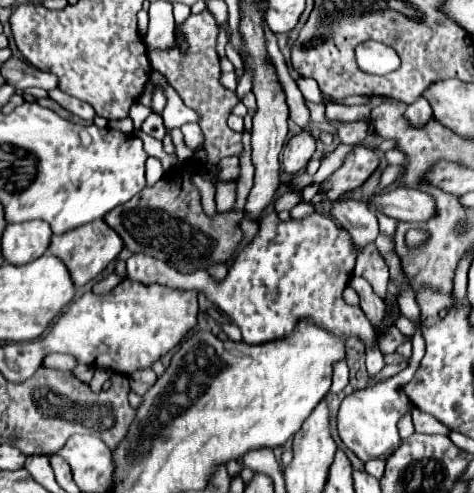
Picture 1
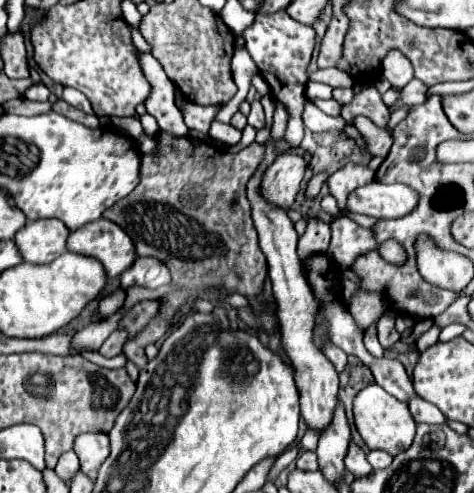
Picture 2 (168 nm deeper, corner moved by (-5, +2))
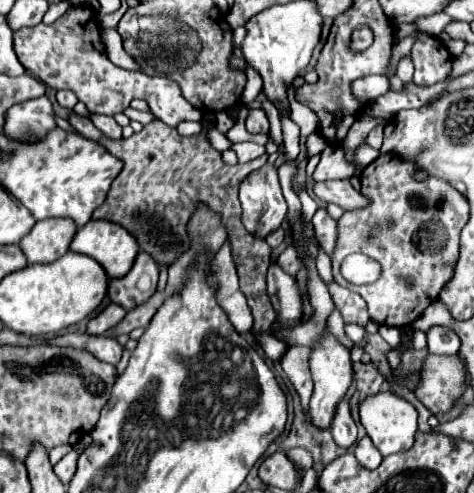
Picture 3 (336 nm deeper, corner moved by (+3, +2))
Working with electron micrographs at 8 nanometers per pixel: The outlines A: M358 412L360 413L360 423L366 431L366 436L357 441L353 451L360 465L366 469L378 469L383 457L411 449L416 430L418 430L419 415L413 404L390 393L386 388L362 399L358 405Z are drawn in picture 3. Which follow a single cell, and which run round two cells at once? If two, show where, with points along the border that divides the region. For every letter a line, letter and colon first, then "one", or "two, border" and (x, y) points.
A: two, border (366, 436), (375, 446), (383, 456)

